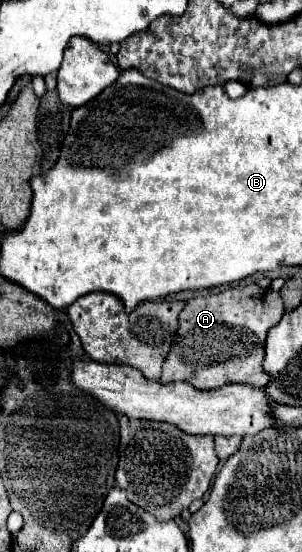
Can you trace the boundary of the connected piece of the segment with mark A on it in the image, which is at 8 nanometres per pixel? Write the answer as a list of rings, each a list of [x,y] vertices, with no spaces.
[[[244,285],[244,287],[230,287],[224,293],[218,295],[206,295],[206,297],[194,297],[186,301],[184,309],[180,311],[178,317],[178,331],[176,339],[172,343],[172,349],[164,361],[162,367],[162,377],[160,383],[176,383],[176,381],[186,381],[194,385],[200,391],[210,391],[210,389],[220,389],[224,385],[248,385],[252,389],[262,389],[268,383],[268,373],[262,371],[262,349],[264,349],[264,339],[266,333],[276,321],[280,321],[284,313],[282,305],[282,295],[280,291],[272,289],[262,289],[258,285]]]

